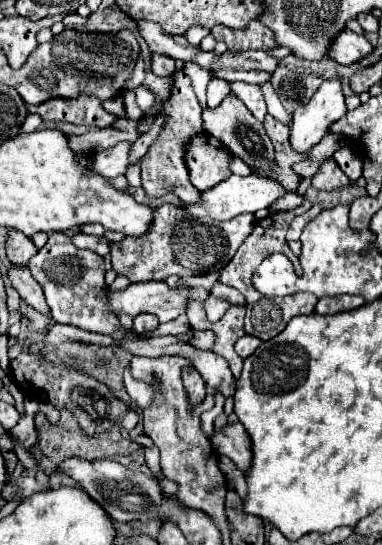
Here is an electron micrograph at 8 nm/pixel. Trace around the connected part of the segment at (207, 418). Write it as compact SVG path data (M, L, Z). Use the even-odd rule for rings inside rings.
M218 391L216 393L216 407L212 407L210 411L206 411L202 415L202 431L206 431L206 435L210 435L210 437L214 435L214 419L224 413L224 401L226 401L226 397Z

